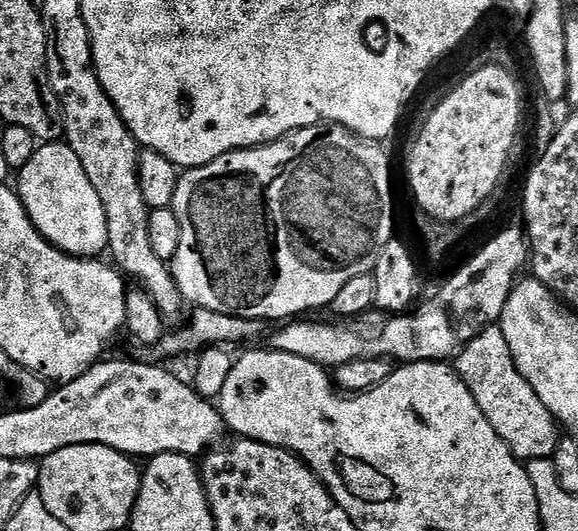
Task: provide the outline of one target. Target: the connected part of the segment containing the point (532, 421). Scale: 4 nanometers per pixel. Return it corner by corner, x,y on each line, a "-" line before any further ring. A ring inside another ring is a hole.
500,325
489,326
479,332
479,336
475,336
475,340
471,340
455,359
455,369
471,396
475,396
479,412
487,416
487,424
495,428
503,444
511,448
518,460
528,463
540,458
552,458
559,441
559,423
543,400
539,400
535,388
527,384
523,372
519,372

